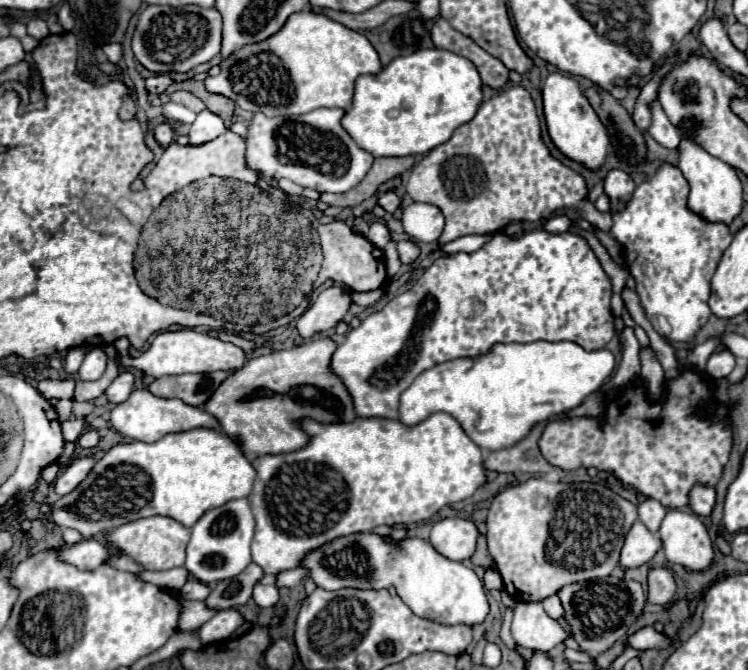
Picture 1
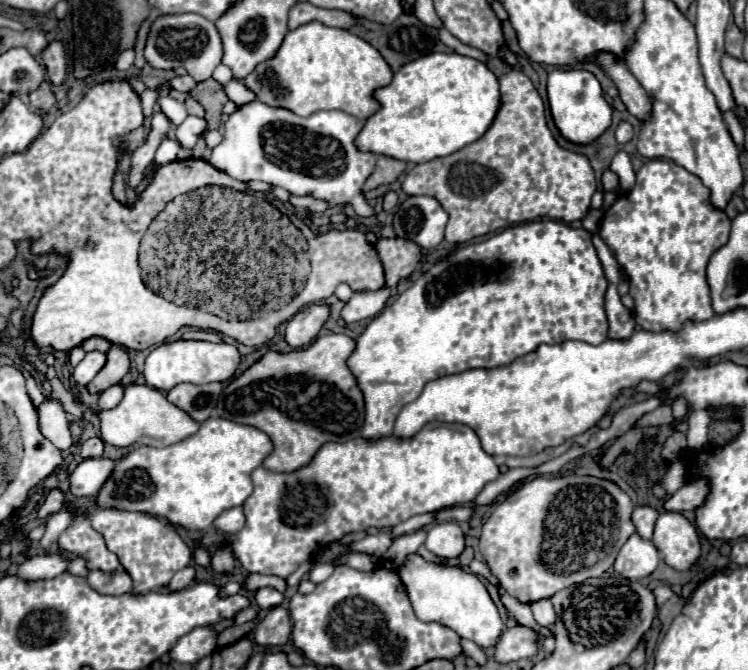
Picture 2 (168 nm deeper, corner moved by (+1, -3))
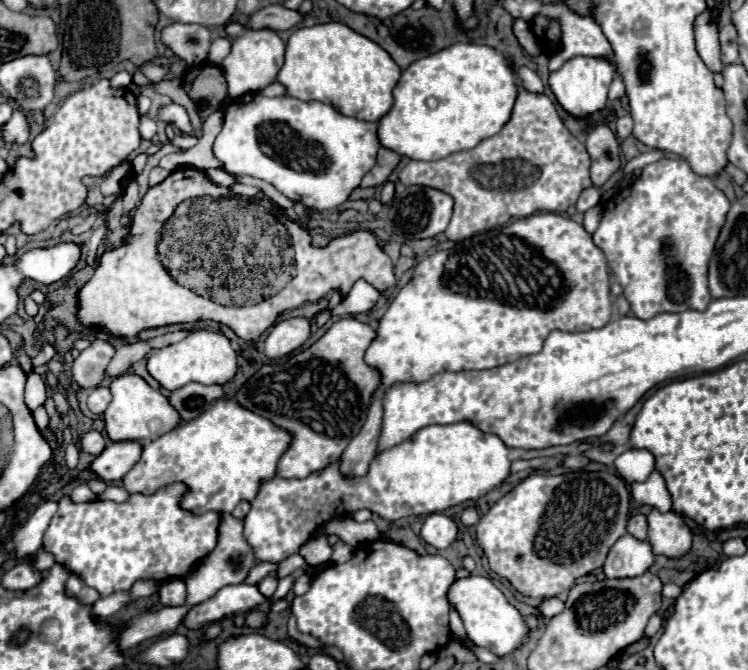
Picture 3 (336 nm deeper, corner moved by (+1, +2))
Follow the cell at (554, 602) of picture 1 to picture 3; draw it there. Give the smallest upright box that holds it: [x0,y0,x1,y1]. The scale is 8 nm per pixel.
[538,597,564,619]

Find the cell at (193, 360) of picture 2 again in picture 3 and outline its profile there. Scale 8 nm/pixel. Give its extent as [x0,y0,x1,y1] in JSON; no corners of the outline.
[148,331,238,391]

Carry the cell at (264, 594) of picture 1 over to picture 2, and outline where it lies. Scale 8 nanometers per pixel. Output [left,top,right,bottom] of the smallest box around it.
[256,588,284,610]

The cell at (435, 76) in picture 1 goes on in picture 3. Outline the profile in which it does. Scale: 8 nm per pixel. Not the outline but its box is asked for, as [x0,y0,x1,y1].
[378,43,516,161]

